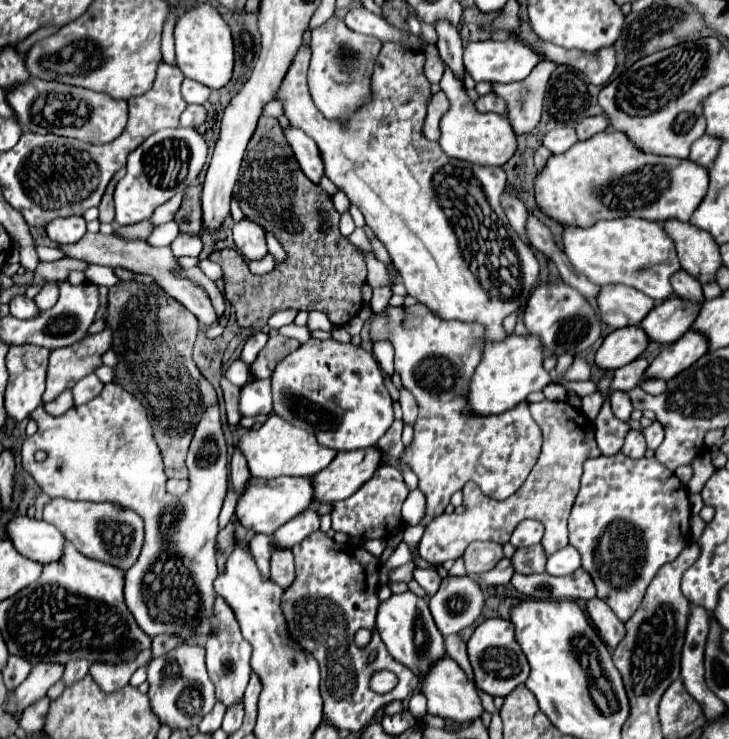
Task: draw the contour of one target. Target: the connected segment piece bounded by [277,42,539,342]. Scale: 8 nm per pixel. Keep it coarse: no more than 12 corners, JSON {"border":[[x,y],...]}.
{"border":[[383,44],[347,130],[301,46],[277,94],[407,294],[507,336],[539,276],[503,168],[421,128],[425,56]]}

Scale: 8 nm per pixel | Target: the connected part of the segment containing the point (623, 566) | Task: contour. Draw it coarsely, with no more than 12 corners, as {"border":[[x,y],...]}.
{"border":[[655,458],[585,462],[569,516],[621,622],[689,544],[687,488]]}

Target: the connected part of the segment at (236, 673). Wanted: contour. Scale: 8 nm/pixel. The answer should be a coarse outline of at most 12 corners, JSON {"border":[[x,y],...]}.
{"border":[[221,596],[213,604],[207,670],[231,706],[251,676],[251,646]]}

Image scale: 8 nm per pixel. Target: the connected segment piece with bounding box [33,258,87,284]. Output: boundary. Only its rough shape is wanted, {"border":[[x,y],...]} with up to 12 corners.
{"border":[[77,258],[41,262],[37,284],[41,278],[63,280],[71,270],[85,270],[87,262]]}

